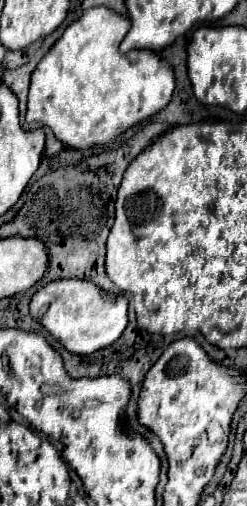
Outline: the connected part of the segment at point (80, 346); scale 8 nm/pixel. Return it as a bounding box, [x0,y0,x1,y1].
[29,278,127,356]

